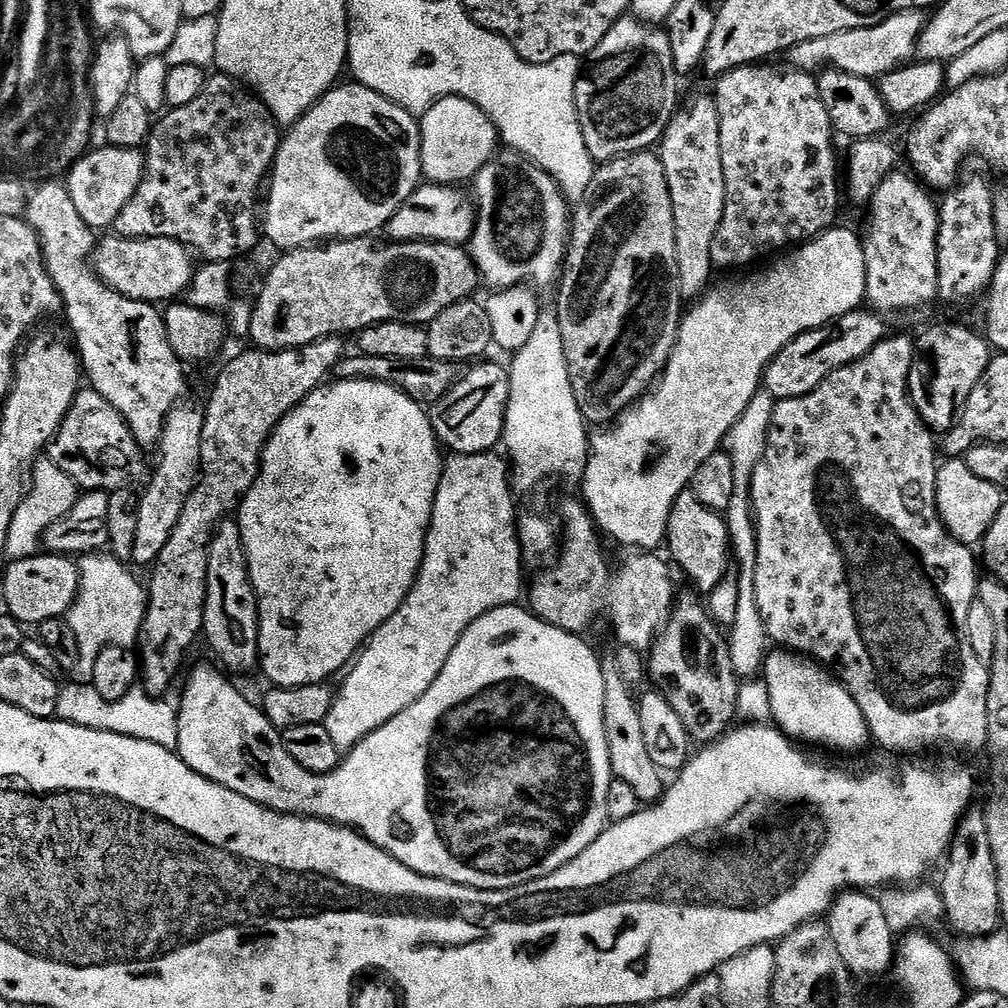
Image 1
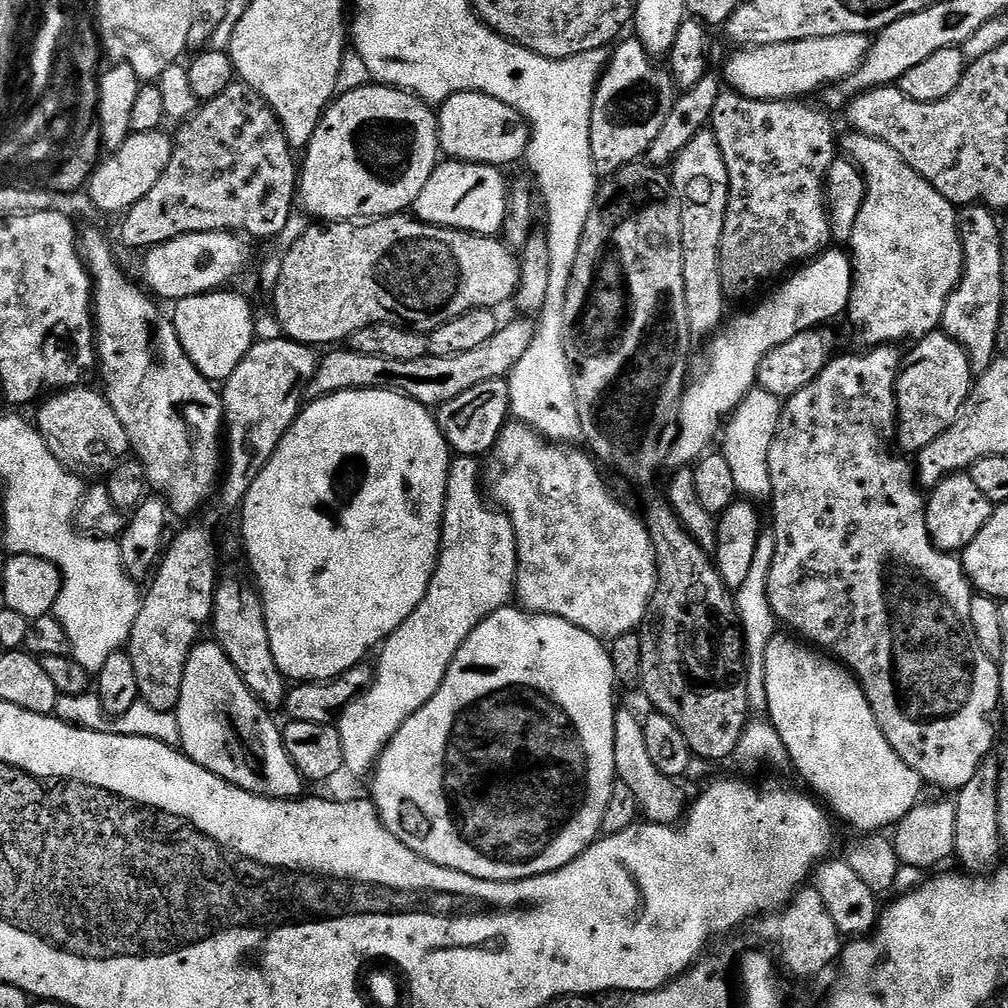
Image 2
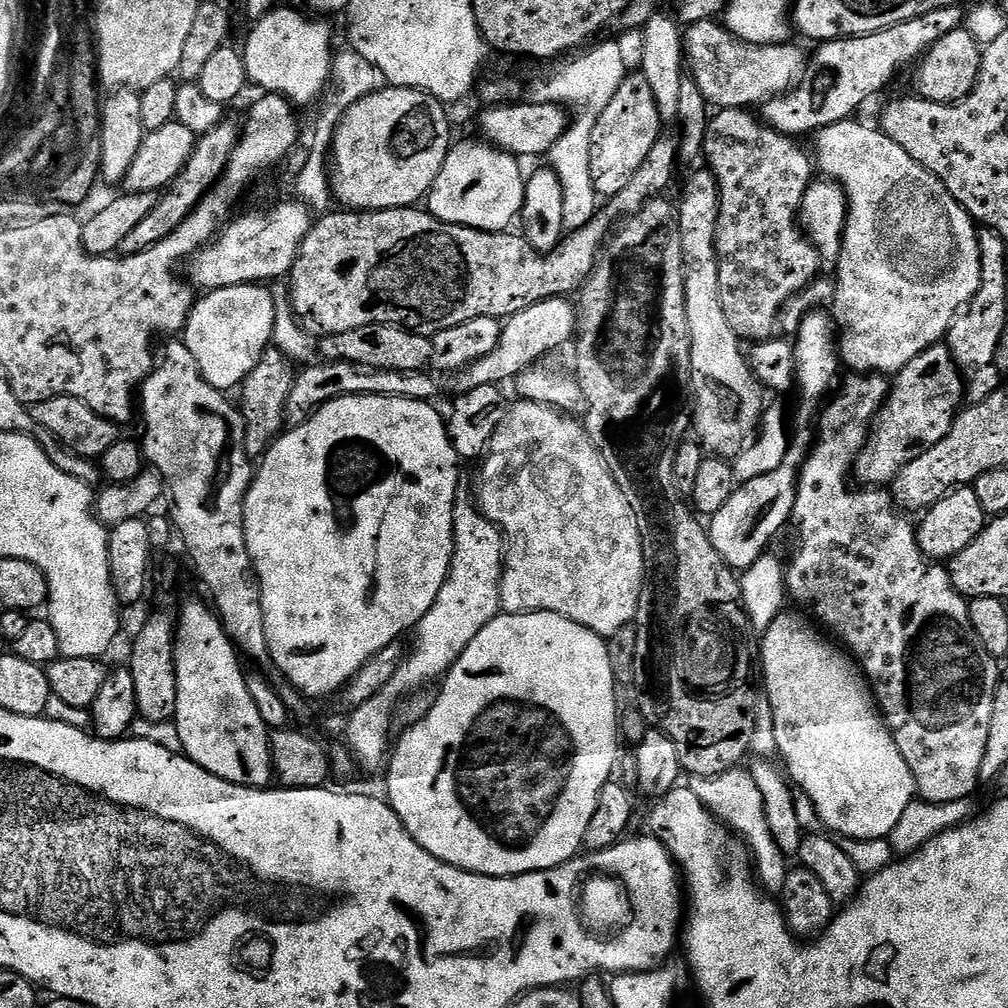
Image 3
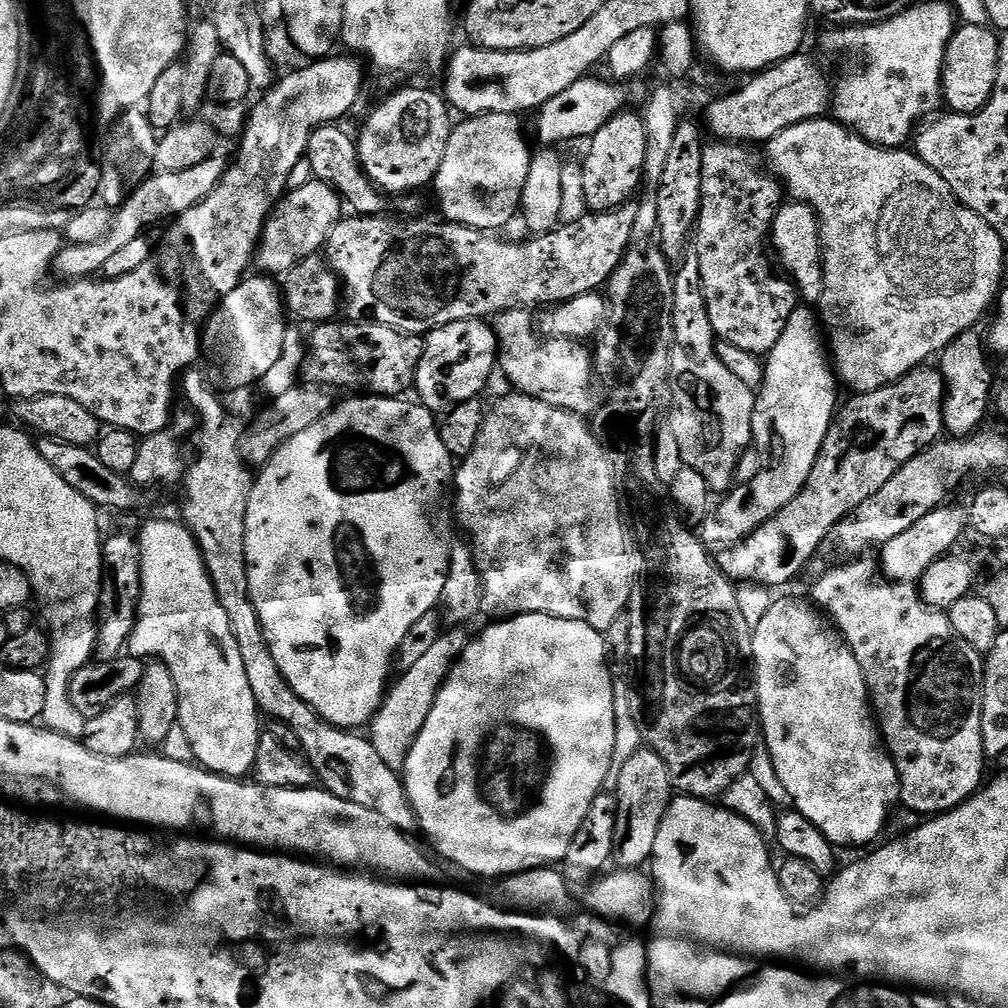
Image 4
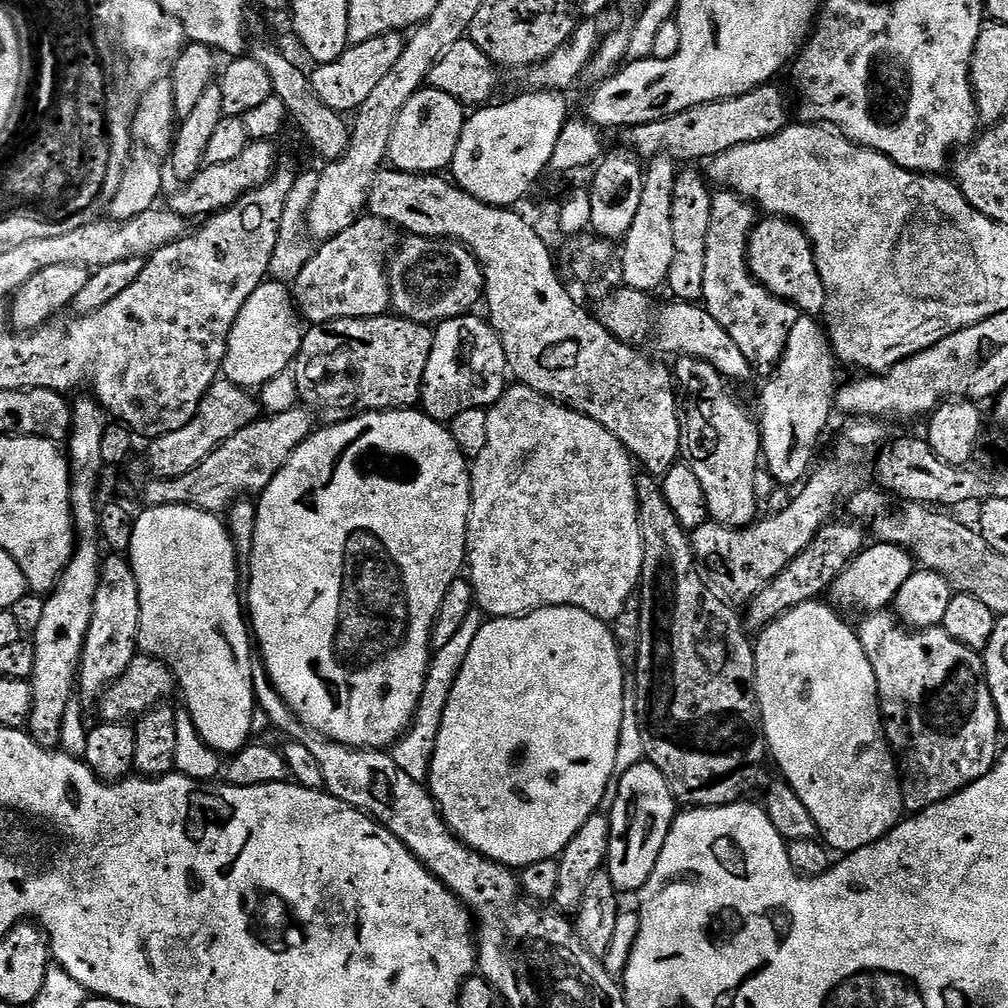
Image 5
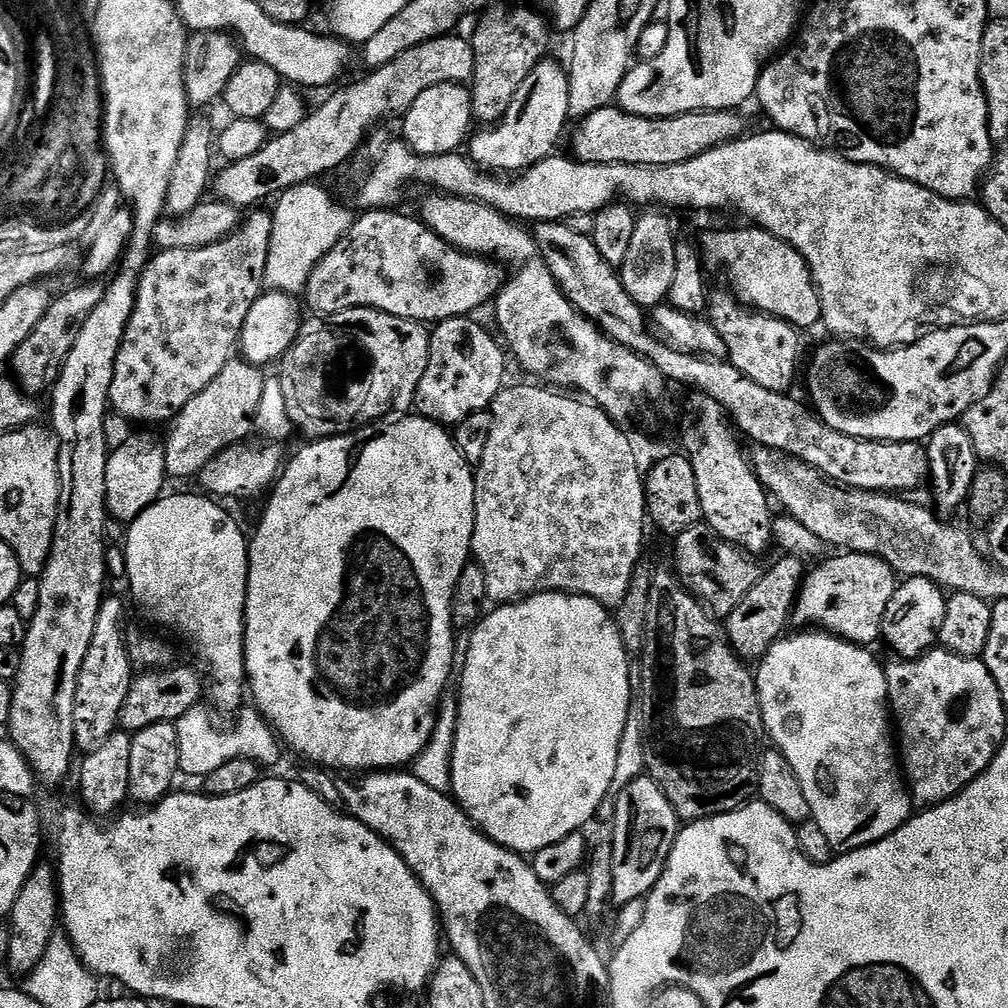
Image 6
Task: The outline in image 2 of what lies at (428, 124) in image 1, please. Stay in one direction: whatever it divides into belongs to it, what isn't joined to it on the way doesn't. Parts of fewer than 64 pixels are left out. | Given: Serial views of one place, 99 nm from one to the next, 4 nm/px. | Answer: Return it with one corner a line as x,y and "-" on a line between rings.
459,92
444,101
438,108
440,121
440,151
447,159
460,160
463,164
491,164
493,168
503,169
504,164
516,164
528,154
528,138
530,129
528,121
518,110
506,106
506,102
498,102
498,98
490,98
481,92

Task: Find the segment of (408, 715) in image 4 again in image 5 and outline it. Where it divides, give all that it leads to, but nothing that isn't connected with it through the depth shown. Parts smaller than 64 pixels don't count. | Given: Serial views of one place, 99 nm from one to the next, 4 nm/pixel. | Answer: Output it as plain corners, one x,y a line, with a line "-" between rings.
474,606
470,610
470,614
466,614
462,626
450,637
450,642
431,653
426,682
416,707
416,714
412,717
412,724
390,749
390,754
394,758
398,770
410,774
410,778
421,782
427,781
428,767
434,754
434,746
442,724
442,714
446,708
448,695
466,662
466,654
470,654
470,646
474,646
474,638
478,638
478,630
482,630
484,623
486,623
484,612
481,608

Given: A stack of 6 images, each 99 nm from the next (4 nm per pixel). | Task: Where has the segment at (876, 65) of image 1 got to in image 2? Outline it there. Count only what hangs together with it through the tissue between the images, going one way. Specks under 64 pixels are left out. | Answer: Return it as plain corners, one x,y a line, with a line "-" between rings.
842,34
830,38
806,38
798,42
744,46
725,62
722,80
731,91
751,100
795,100
807,97
804,96
807,92
819,93
831,85
849,80
864,65
869,51
870,40
865,34

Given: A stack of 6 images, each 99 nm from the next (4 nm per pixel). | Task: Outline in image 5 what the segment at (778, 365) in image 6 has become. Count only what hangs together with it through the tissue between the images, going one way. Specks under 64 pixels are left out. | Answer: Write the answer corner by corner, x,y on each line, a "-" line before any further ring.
716,190
712,192
710,202
710,230
706,230
706,270
702,270
702,306
730,334
730,338
746,354
753,369
775,369
780,359
784,357
786,342
790,338
790,330
794,330
794,322
801,318
801,311
794,307
790,300
783,300
768,290
754,278
748,268
748,235
758,223
758,209
750,200
731,190

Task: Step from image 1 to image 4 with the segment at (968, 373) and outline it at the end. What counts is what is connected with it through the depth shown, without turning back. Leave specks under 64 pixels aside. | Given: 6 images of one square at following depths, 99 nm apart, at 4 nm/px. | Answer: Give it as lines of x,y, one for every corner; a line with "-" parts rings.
936,366
914,368
893,384
887,384
873,392
853,395
853,400
837,411
836,419
826,434
826,442
822,446
818,462
808,479
808,485
801,490
798,498
794,498
790,506
766,521
753,536
747,536
733,548
723,549
715,557
718,567
728,575
729,580
740,586
758,584
769,590
776,590
779,584
790,583
811,562
820,543
831,537
839,520
858,510
858,506
862,506
866,498
874,498
874,494
878,494
878,490
882,490
882,486
886,486
890,478
894,478
894,474
903,464
910,462
917,454
941,439
944,432
945,395
944,376

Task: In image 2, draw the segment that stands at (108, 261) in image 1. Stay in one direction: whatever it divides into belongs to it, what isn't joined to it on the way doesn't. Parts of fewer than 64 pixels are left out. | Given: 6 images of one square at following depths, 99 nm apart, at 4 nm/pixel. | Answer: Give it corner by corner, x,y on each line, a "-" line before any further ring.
195,232
158,244
143,253
143,287
153,297
169,302
223,289
248,264
248,248
243,243
247,244
231,232

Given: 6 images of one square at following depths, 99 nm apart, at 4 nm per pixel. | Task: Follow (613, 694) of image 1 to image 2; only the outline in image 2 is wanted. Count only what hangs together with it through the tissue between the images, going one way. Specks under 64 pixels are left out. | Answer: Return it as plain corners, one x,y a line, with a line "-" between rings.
617,711
614,722
614,762
617,769
628,768
628,773
623,773
622,782
630,786
636,799
639,815
649,824
671,824
685,815
686,804
676,789
677,781
673,777
662,774
650,762
646,754
646,738
644,737
644,725
641,717
636,717
632,712

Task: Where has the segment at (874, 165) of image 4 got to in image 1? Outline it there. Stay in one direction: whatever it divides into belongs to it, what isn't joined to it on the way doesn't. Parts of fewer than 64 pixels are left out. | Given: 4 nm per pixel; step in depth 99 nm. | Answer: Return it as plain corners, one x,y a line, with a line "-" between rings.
891,172
878,186
870,205
868,233
862,236
866,258
864,294
867,303
881,314
924,308
940,295
938,204
928,197
929,189
919,179
905,172

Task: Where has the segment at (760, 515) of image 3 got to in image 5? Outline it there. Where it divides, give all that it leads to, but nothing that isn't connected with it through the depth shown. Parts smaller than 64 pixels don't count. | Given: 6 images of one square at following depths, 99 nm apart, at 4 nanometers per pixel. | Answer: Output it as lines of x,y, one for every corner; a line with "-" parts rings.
807,314
801,315
800,320
794,322
794,330
790,330
784,357
760,392
758,427
762,460
765,465
768,463
768,476
777,485
799,485
809,475
813,467
812,450
834,413
834,393
838,387
836,368
836,354
821,321

